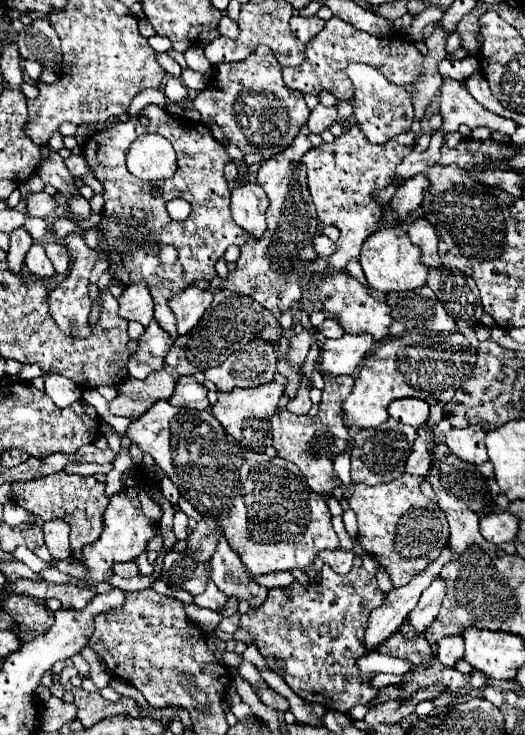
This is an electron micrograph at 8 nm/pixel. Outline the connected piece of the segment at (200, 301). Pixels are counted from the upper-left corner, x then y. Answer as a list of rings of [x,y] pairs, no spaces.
[[[196,285],[188,287],[180,295],[174,295],[170,299],[170,309],[176,317],[178,335],[184,335],[192,327],[196,327],[198,321],[202,319],[202,315],[206,313],[206,309],[210,307],[210,303],[212,303],[212,293],[208,289],[196,287]]]

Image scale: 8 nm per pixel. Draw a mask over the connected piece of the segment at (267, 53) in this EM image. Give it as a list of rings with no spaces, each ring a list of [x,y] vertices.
[[[258,45],[254,55],[244,61],[218,65],[212,83],[196,99],[188,101],[186,107],[198,111],[204,125],[220,125],[230,143],[244,155],[260,153],[266,159],[284,151],[310,117],[304,95],[286,89],[282,83],[282,67],[266,45]]]

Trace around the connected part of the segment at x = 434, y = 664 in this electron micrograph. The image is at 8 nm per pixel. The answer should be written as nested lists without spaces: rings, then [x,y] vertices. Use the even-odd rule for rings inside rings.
[[[396,631],[392,637],[388,637],[388,641],[384,641],[384,643],[378,647],[378,653],[386,653],[386,655],[392,655],[392,657],[404,659],[404,661],[408,661],[410,667],[412,667],[412,669],[410,669],[412,681],[398,685],[398,689],[400,689],[400,697],[398,697],[398,701],[408,701],[408,699],[412,697],[412,693],[416,693],[418,689],[424,689],[424,687],[430,687],[430,685],[442,683],[442,685],[446,687],[446,691],[440,693],[440,697],[432,699],[434,707],[440,709],[440,707],[448,707],[448,705],[452,705],[452,703],[456,701],[456,691],[462,689],[462,687],[466,687],[466,685],[470,683],[470,677],[464,677],[464,675],[458,673],[456,669],[450,669],[450,667],[440,665],[438,657],[432,653],[430,643],[428,643],[428,639],[426,639],[424,633],[420,633],[420,635],[416,635],[416,637],[404,637],[400,631]]]

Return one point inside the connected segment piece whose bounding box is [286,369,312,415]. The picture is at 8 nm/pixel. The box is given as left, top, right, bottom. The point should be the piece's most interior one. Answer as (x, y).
(301, 404)

